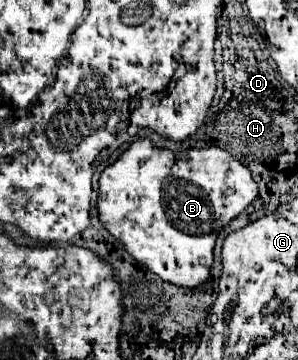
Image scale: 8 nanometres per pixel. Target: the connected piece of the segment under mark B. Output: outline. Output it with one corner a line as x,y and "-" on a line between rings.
143,137
131,143
131,147
101,173
97,211
105,229
141,265
149,267
163,281
193,289
209,279
213,247
219,231
229,225
229,221
235,219
257,197
257,193
259,189
249,169
225,149
207,147
173,153
155,147
147,137

